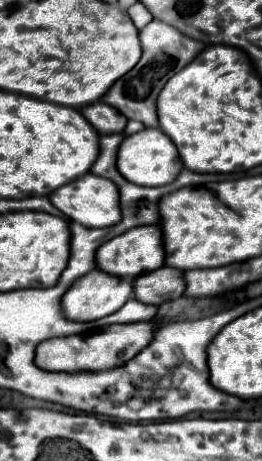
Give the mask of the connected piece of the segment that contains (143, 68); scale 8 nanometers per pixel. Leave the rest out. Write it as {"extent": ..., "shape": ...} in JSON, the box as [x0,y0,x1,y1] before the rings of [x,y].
{"extent":[101,19,205,127],"shape":[[[153,19],[147,27],[143,27],[143,31],[139,31],[139,39],[143,47],[143,55],[139,63],[129,73],[125,73],[121,79],[117,79],[111,85],[111,89],[101,97],[101,101],[115,107],[119,113],[127,115],[127,119],[141,121],[145,127],[157,127],[155,101],[157,101],[159,91],[163,89],[167,79],[175,75],[177,71],[181,71],[187,63],[191,63],[191,59],[195,59],[195,55],[203,51],[205,45],[195,39],[185,37],[175,27],[163,21],[157,21],[157,19]]]}

